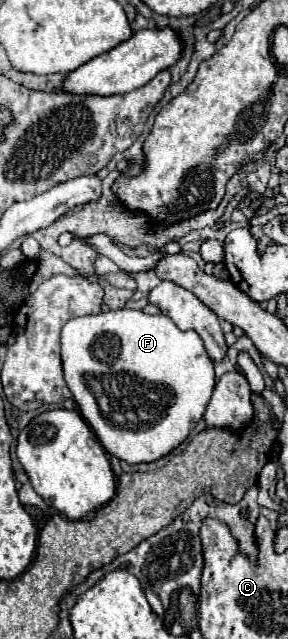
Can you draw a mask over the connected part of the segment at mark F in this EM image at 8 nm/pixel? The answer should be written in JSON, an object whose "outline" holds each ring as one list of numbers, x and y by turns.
{"outline":[[128,308,72,318,62,328,62,364,80,414,90,422,100,444,128,464,154,462,178,448,192,426,204,416,206,404,216,386,214,362,208,358,202,338,194,330,182,332,164,314,148,316,140,310]]}

